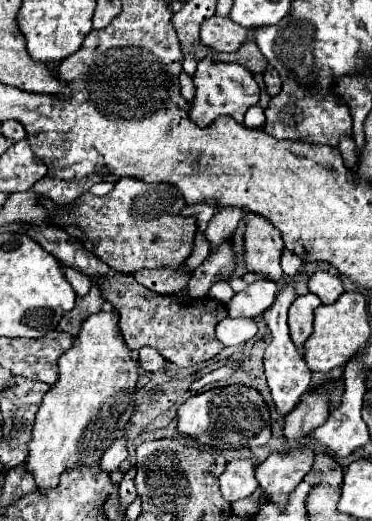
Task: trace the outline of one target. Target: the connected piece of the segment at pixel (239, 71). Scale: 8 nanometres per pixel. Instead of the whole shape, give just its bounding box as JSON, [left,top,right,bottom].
[190,49,260,127]

